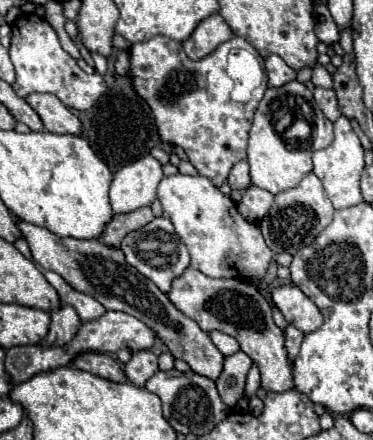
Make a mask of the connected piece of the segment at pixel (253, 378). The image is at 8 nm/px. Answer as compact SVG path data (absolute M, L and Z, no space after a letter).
M256 364L250 368L250 372L248 372L248 380L246 380L246 396L250 398L250 396L254 396L254 392L258 390L258 386L260 386L260 370L256 368Z

